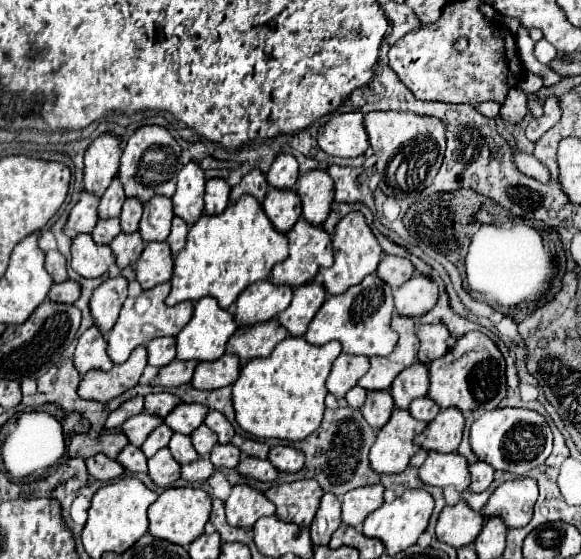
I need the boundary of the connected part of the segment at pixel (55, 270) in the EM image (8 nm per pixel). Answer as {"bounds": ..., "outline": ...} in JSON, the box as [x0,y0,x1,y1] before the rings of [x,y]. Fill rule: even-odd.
{"bounds":[46,249,68,283],"outline":[[[58,249],[46,253],[46,269],[52,275],[54,283],[62,283],[62,281],[68,279],[68,273],[66,273],[66,257]]]}

